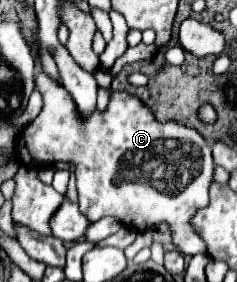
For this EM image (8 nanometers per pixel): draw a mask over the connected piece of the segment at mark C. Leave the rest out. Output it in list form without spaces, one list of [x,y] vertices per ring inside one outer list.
[[[36,73],[36,89],[42,95],[44,107],[40,115],[22,131],[16,155],[24,165],[42,165],[56,161],[70,161],[78,173],[78,199],[80,211],[90,219],[98,221],[106,215],[118,217],[126,227],[134,227],[138,231],[146,231],[160,221],[166,221],[172,227],[172,243],[184,255],[206,253],[206,245],[190,227],[190,217],[196,209],[208,205],[208,187],[212,183],[214,161],[210,153],[210,143],[194,129],[186,127],[178,121],[158,121],[150,107],[146,107],[138,97],[126,91],[112,91],[110,103],[104,111],[94,109],[88,117],[84,117],[72,99],[72,95],[48,73]]]

